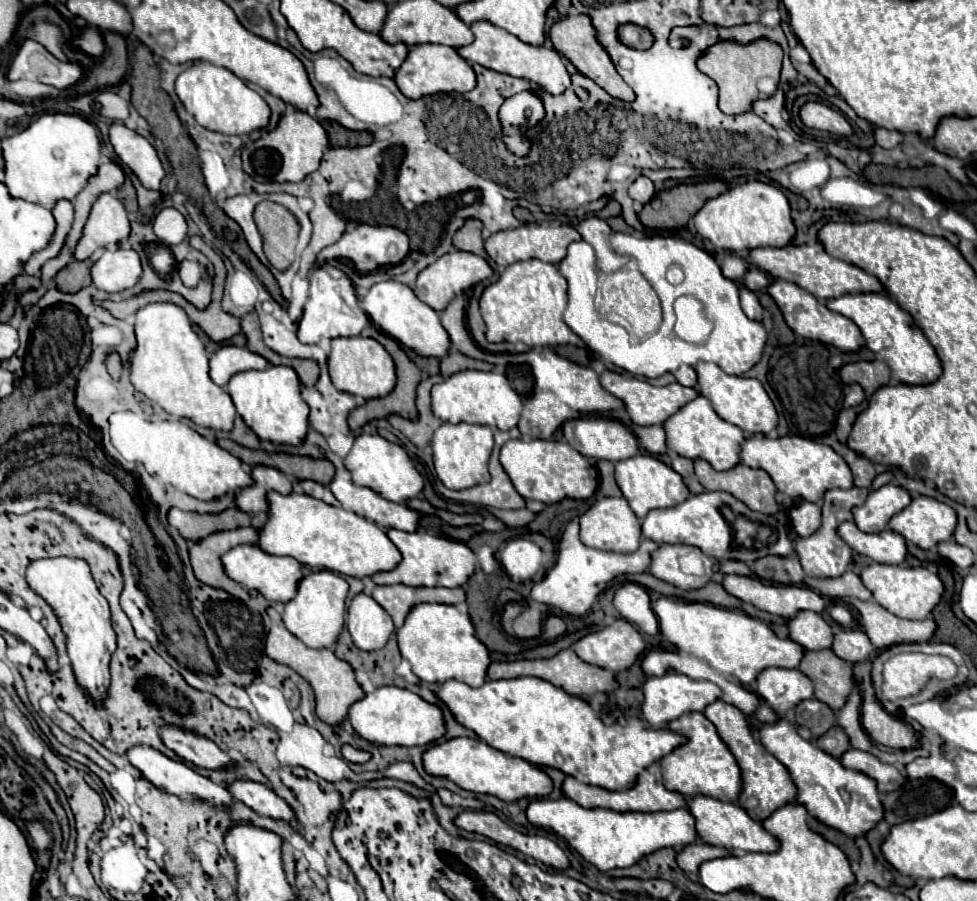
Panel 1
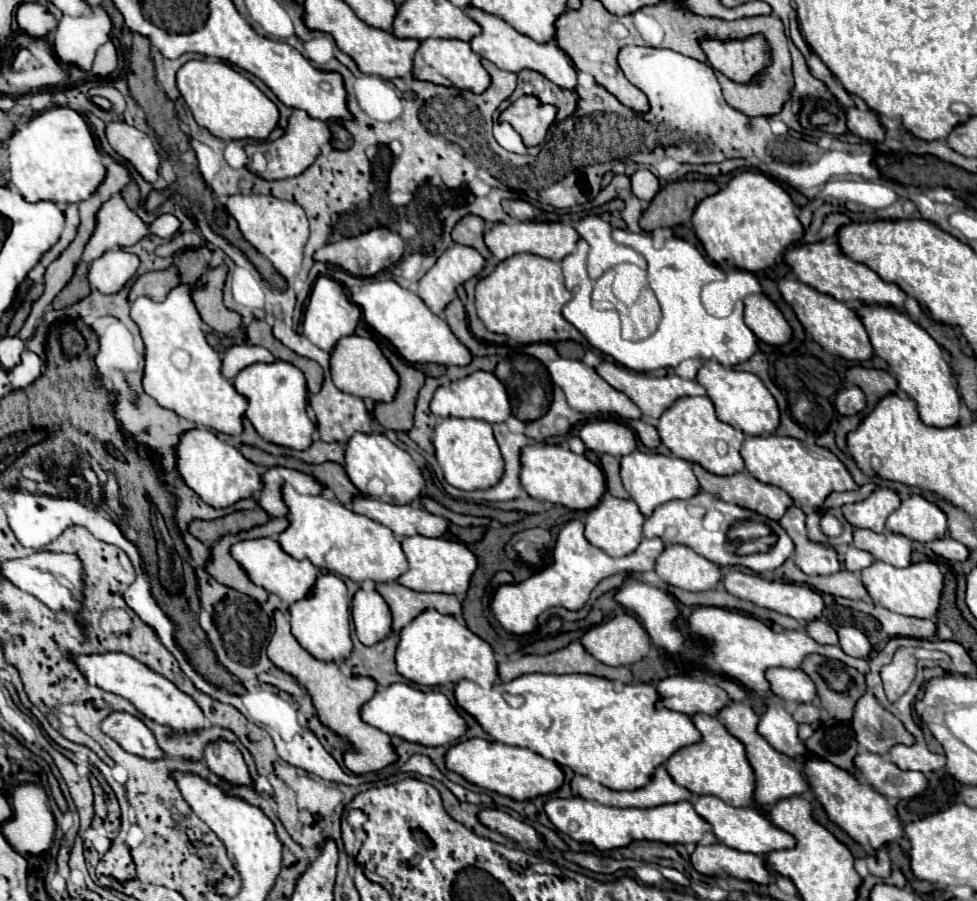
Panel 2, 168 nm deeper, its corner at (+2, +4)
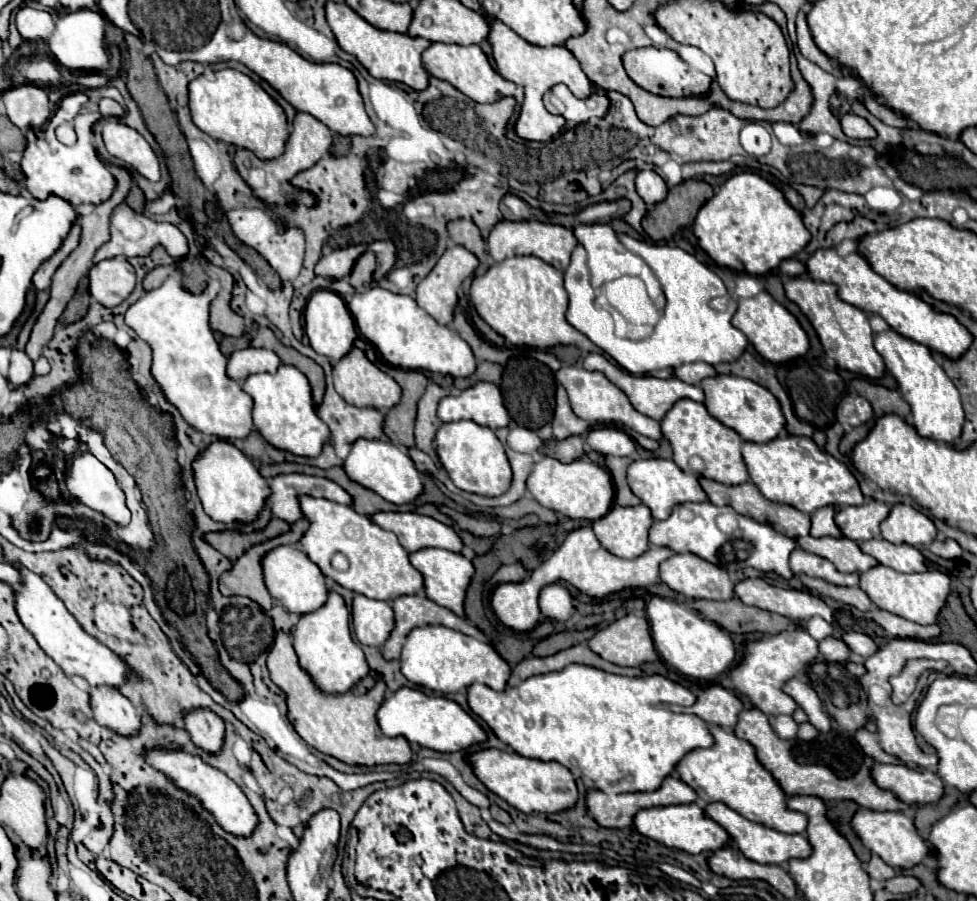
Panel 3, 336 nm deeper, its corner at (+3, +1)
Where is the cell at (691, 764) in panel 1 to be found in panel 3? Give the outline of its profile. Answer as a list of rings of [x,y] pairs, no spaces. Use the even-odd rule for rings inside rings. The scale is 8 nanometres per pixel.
[[[715,724],[711,726],[711,734],[715,738],[711,748],[691,750],[677,764],[679,778],[689,784],[705,802],[723,802],[747,820],[759,822],[785,834],[803,834],[807,830],[807,816],[787,808],[783,788],[757,760],[755,748],[747,740],[737,738],[733,732]]]

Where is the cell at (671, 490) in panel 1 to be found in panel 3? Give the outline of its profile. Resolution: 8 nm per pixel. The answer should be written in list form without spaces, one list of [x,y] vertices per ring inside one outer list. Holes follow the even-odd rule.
[[[649,458],[649,460],[635,460],[627,470],[627,482],[635,496],[641,498],[645,506],[651,508],[655,520],[665,520],[673,506],[683,502],[705,502],[707,494],[699,486],[699,480],[695,474],[685,474],[673,460],[663,458]]]

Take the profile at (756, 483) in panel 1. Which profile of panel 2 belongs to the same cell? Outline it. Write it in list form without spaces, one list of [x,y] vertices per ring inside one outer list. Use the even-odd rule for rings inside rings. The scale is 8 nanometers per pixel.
[[[692,465],[692,469],[694,469],[694,475],[696,475],[696,479],[698,479],[702,491],[714,493],[714,495],[718,495],[722,501],[736,503],[736,505],[740,505],[740,507],[752,509],[752,511],[756,511],[756,513],[760,513],[760,515],[764,515],[764,517],[768,517],[768,519],[778,521],[778,519],[784,515],[784,511],[792,505],[792,499],[790,499],[790,495],[788,495],[786,491],[782,491],[780,487],[774,487],[774,485],[766,485],[766,483],[762,483],[762,481],[750,477],[750,473],[746,473],[746,471],[740,471],[740,473],[724,475],[724,477],[722,477],[722,475],[708,473],[702,465]]]

